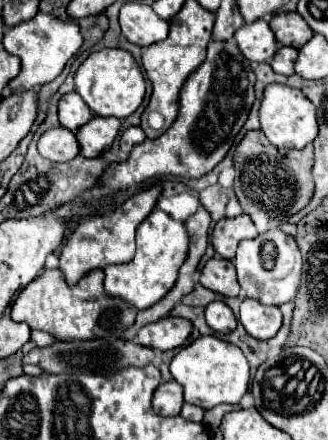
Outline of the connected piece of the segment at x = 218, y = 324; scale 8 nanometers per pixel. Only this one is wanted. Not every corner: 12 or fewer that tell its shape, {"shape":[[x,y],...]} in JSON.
{"shape":[[222,301],[206,307],[206,323],[218,333],[232,333],[236,317]]}

